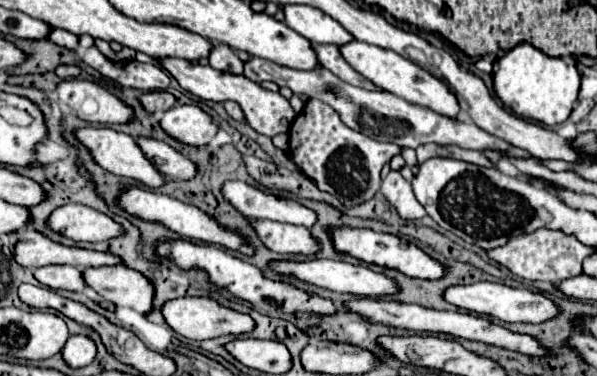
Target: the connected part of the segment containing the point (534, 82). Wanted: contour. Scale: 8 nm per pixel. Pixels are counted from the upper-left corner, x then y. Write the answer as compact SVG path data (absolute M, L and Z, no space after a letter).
M519 44L499 58L493 72L493 90L507 110L521 118L529 118L547 126L561 124L569 118L579 94L579 72L561 58L545 56L531 44Z

